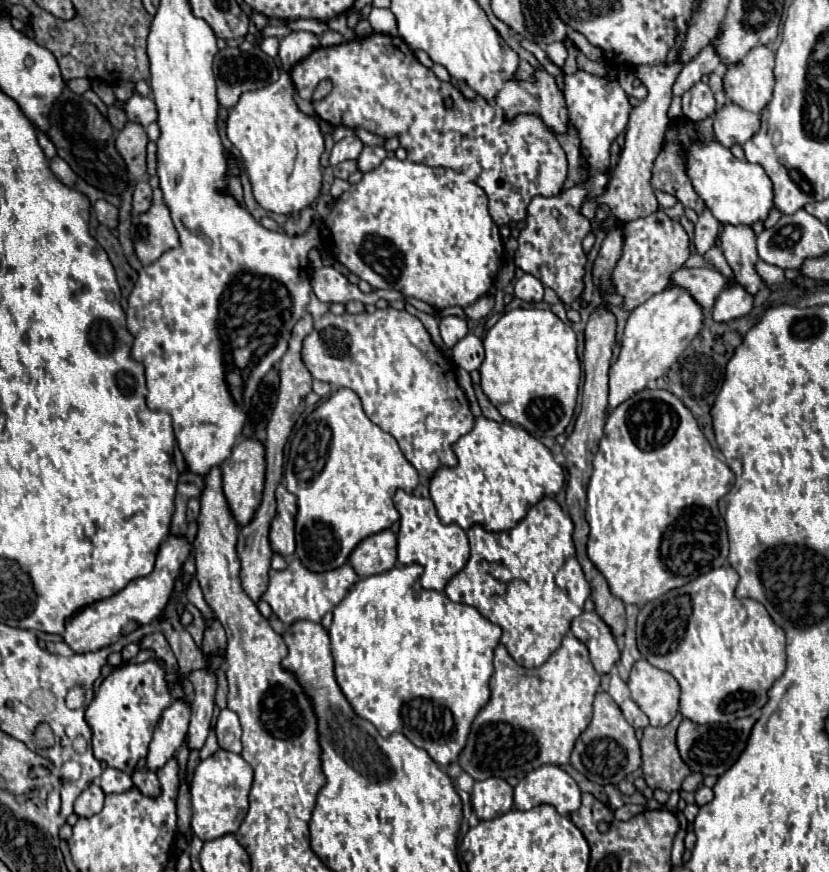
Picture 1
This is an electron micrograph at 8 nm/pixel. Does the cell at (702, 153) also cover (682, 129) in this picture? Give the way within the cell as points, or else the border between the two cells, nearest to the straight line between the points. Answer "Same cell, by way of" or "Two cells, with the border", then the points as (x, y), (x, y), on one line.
Two cells, with the border (706, 207), (705, 201), (695, 192), (691, 177), (687, 174), (687, 152), (696, 143), (716, 141)

